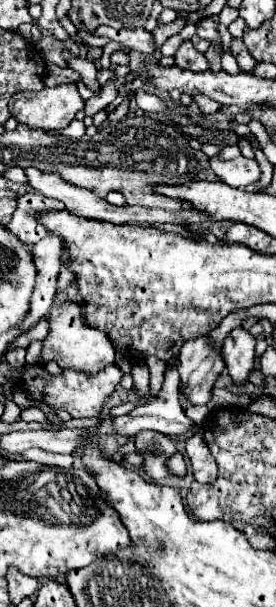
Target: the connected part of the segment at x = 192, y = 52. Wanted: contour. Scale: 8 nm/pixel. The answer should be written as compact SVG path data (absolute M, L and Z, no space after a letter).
M183 40L181 46L175 52L175 66L185 68L185 70L193 70L193 72L203 72L209 70L209 62L205 60L205 56L201 52L197 52L191 44L191 40Z

